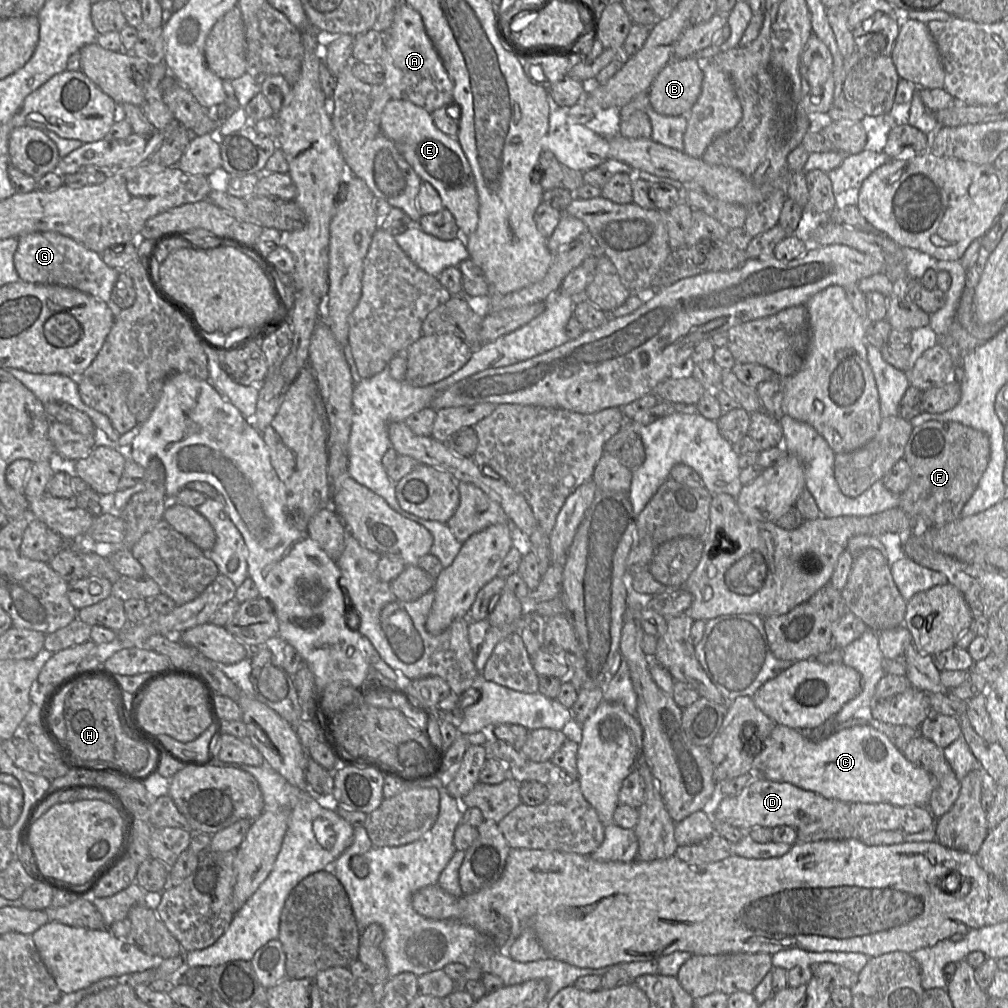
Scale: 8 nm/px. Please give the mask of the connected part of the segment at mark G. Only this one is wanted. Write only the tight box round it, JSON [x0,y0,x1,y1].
[14,232,121,303]

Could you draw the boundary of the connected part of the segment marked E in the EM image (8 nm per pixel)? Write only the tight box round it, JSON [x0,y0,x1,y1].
[381,99,479,238]

